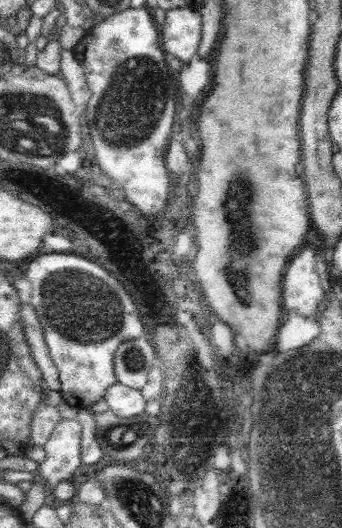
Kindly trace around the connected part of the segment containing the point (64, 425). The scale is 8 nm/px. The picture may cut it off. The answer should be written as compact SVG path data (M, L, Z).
M76 418L59 420L51 437L44 445L45 460L39 464L39 473L47 487L54 488L60 481L71 479L80 469L81 423Z

